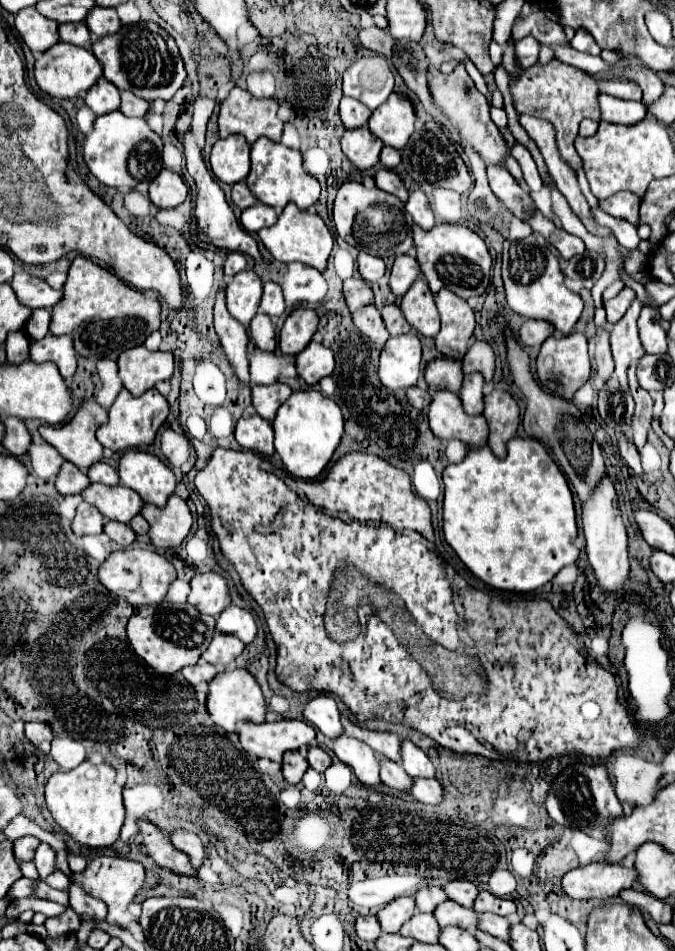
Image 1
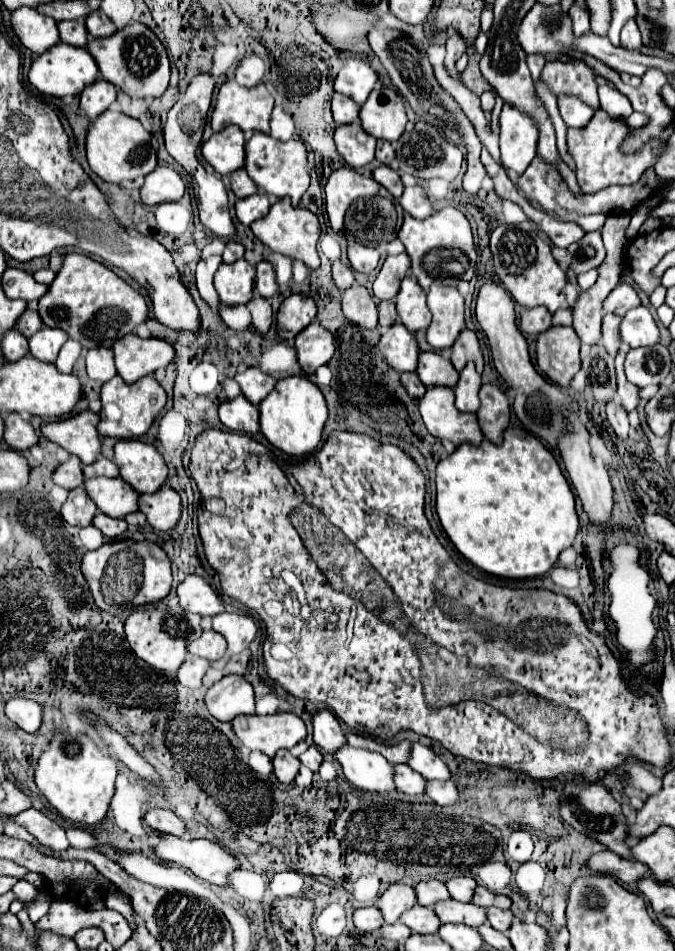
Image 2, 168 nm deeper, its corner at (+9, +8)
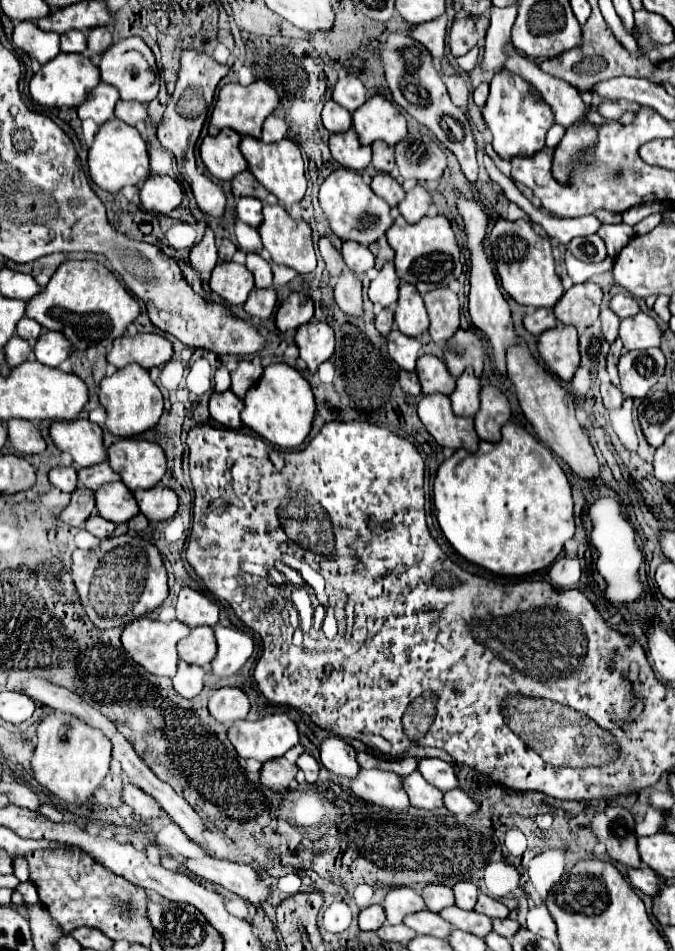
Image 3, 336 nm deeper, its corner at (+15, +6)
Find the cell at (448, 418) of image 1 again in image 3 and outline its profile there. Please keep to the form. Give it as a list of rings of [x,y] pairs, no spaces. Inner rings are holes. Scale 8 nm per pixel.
[[[423,396],[419,402],[419,418],[439,446],[447,446],[453,450],[465,448],[469,452],[477,450],[479,436],[473,428],[473,418],[455,416],[449,396]]]

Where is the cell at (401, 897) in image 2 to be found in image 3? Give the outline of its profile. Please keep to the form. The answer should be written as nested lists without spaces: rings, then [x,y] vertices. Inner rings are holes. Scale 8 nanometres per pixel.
[[[405,886],[405,888],[391,890],[385,896],[383,908],[387,912],[389,924],[401,924],[407,914],[415,914],[415,912],[425,910],[425,902],[423,902],[421,894],[417,894],[413,888]]]

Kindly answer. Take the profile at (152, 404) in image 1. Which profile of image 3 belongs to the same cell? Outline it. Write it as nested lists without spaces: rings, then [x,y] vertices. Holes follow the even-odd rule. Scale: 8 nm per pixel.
[[[129,364],[123,370],[117,370],[113,376],[101,380],[99,400],[107,410],[107,430],[117,436],[137,436],[149,428],[153,428],[163,412],[163,396],[155,382],[149,378],[149,372],[139,364]]]

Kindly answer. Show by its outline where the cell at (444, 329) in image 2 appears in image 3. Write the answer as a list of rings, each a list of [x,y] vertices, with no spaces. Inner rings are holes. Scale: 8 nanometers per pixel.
[[[445,286],[445,288],[431,290],[423,298],[425,298],[427,314],[431,318],[429,334],[431,334],[433,342],[445,342],[445,340],[449,340],[457,332],[457,328],[459,328],[461,308],[459,308],[457,294],[451,292]]]

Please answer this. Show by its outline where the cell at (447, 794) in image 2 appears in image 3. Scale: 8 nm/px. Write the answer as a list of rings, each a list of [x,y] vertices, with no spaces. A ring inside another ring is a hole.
[[[459,788],[445,792],[445,808],[453,814],[475,814],[479,810],[479,806]]]

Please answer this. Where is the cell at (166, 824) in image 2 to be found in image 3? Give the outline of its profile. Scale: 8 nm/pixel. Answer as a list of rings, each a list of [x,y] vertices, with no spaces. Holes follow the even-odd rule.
[[[125,782],[121,798],[125,804],[129,804],[133,808],[133,814],[137,814],[143,820],[153,820],[161,814],[159,804],[149,794],[145,794],[141,788],[137,788],[135,784]]]

